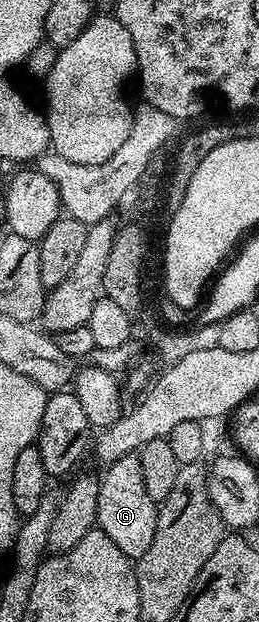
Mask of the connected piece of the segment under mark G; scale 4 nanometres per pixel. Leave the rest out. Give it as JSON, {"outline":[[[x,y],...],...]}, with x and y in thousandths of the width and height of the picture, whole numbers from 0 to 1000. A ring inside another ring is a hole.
{"outline":[[[533,732],[452,736],[452,743],[409,748],[394,757],[382,765],[367,841],[463,881],[467,891],[510,897],[552,894],[591,871],[614,818],[606,807],[575,801],[575,788],[560,788],[560,767],[544,764]]]}

